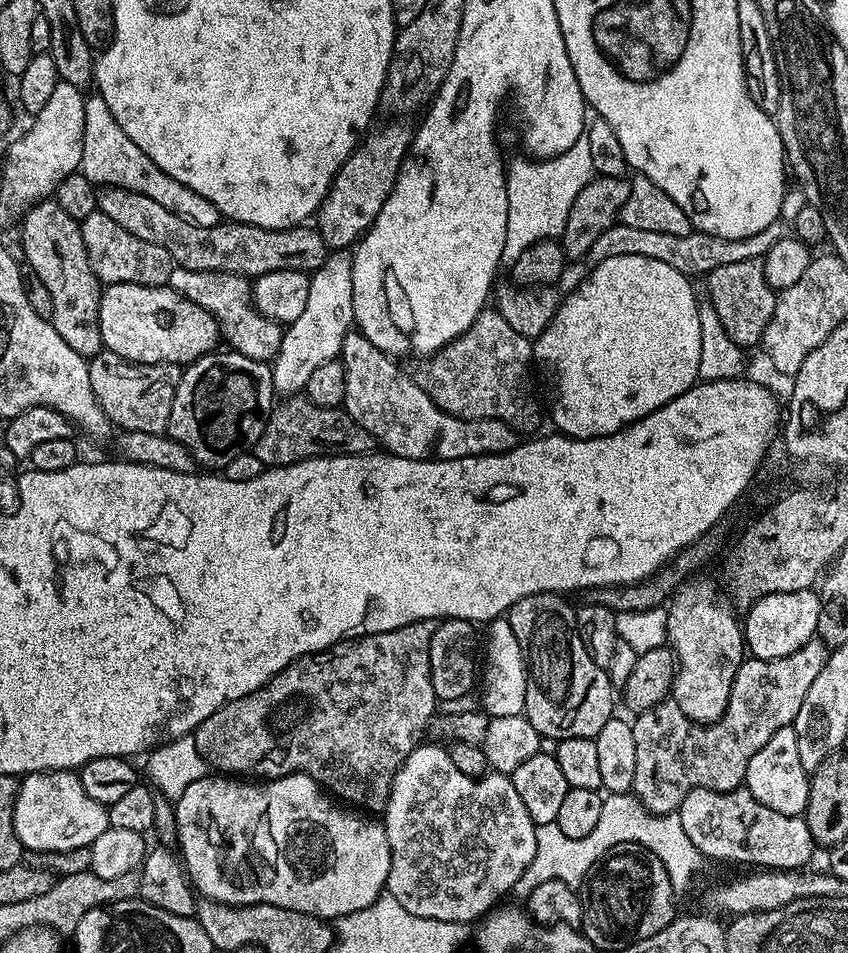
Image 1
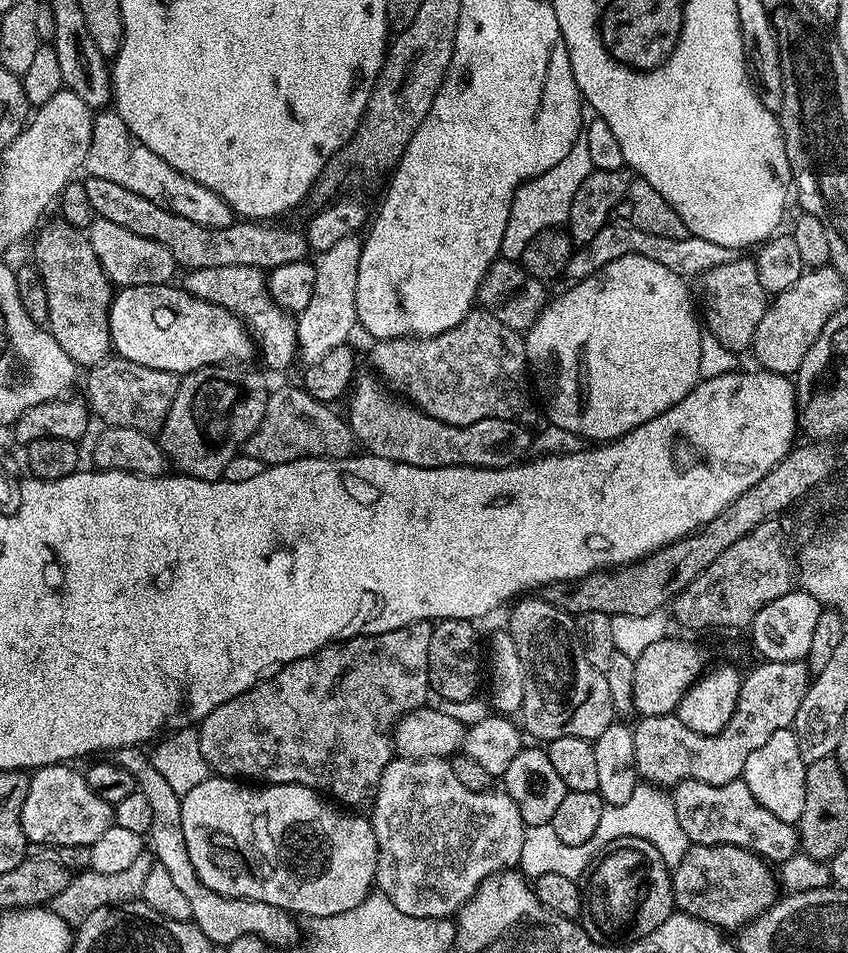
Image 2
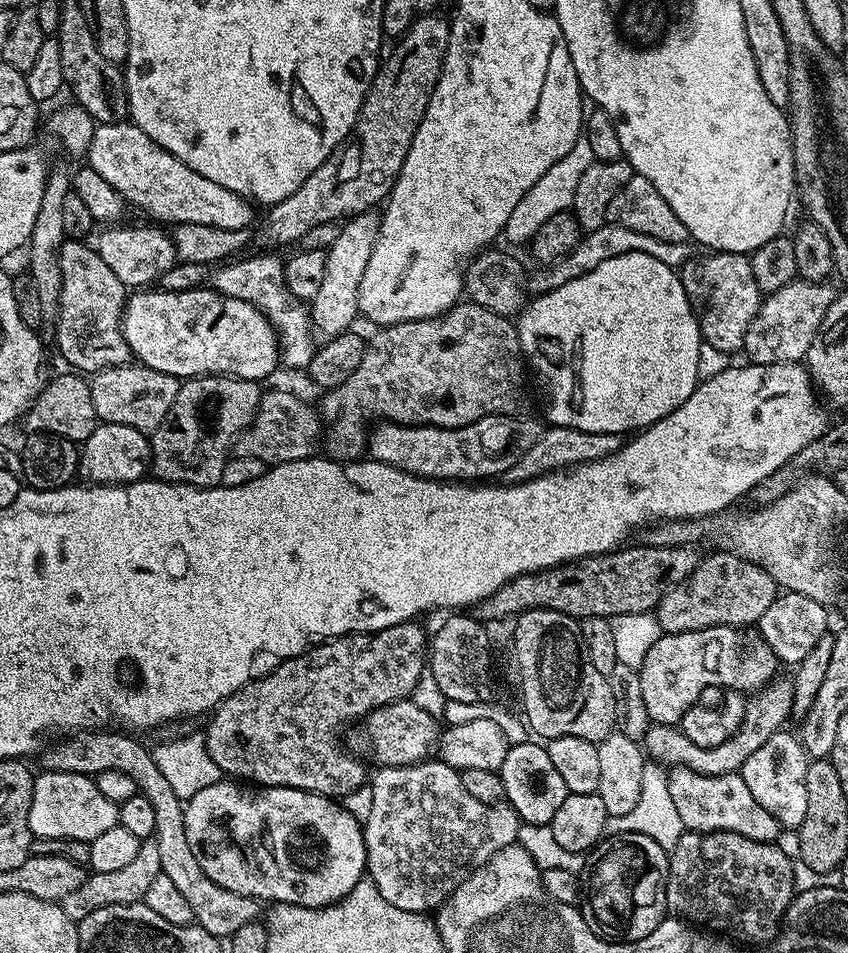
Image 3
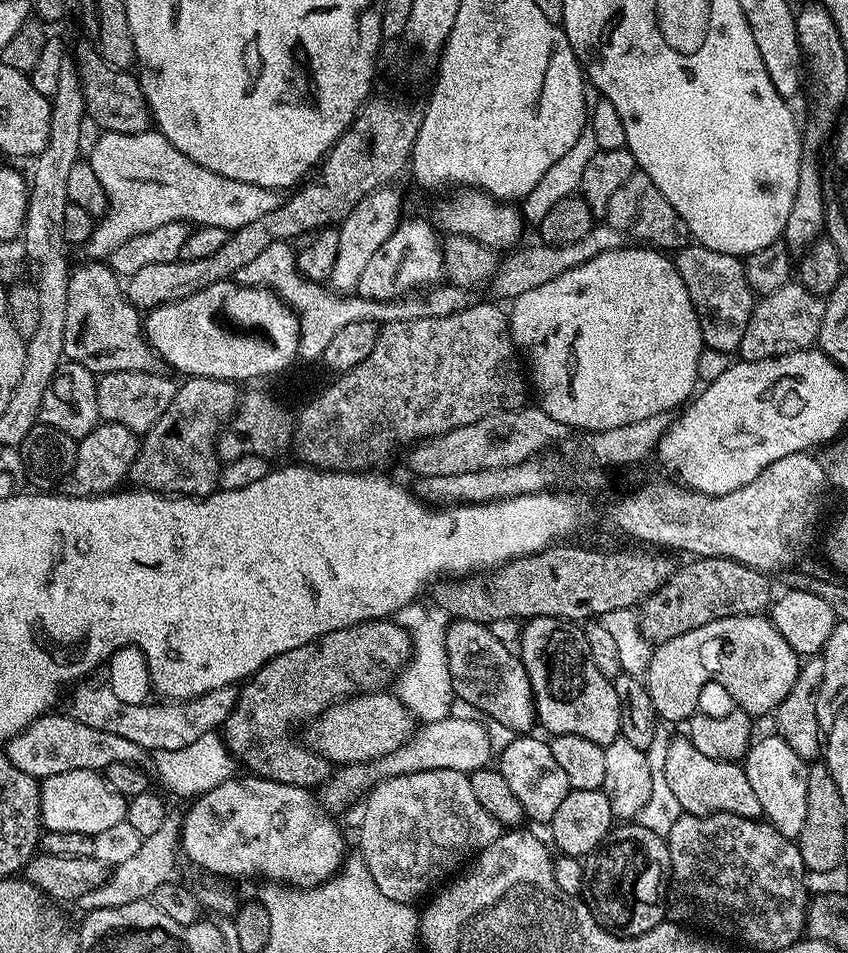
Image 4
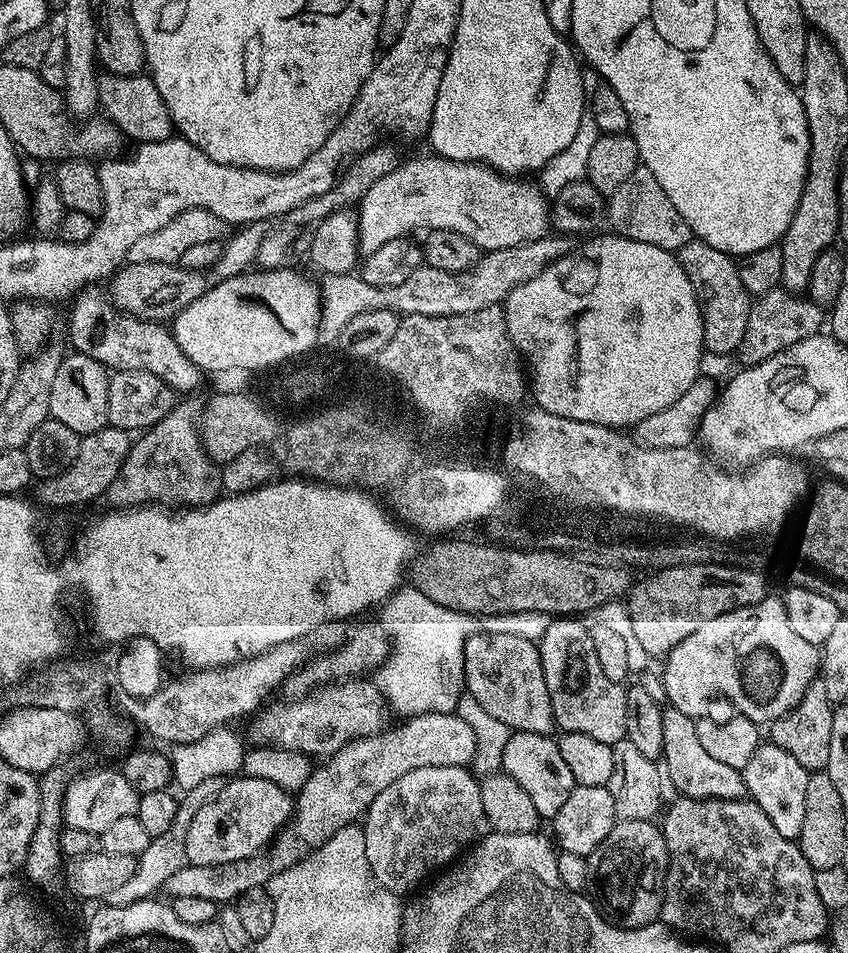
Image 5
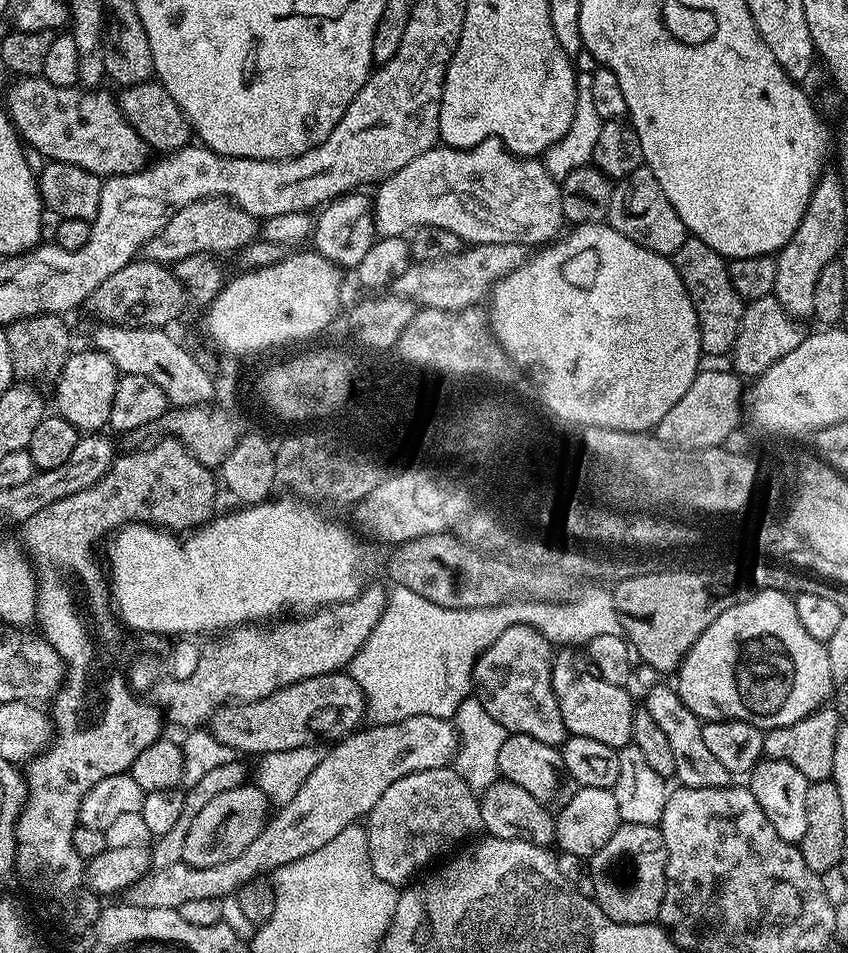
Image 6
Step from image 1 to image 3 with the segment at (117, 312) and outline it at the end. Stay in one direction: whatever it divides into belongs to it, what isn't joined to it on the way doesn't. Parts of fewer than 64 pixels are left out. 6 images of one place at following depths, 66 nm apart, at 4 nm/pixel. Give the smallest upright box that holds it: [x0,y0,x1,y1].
[120,286,280,382]

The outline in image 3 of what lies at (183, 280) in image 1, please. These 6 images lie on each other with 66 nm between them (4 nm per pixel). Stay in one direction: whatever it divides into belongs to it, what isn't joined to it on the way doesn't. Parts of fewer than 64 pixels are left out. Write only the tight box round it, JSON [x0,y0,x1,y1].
[210,256,317,369]

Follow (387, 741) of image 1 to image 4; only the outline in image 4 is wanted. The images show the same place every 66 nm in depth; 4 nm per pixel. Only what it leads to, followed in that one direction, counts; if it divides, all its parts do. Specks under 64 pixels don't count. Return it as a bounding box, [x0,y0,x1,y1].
[222,618,412,790]

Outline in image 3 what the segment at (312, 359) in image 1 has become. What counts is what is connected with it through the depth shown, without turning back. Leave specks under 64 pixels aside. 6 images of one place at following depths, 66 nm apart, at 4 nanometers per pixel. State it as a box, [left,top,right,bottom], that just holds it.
[310,211,380,337]

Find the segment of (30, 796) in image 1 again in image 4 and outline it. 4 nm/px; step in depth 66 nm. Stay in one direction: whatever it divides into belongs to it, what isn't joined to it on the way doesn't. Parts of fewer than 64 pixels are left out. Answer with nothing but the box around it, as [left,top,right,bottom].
[40,770,127,837]

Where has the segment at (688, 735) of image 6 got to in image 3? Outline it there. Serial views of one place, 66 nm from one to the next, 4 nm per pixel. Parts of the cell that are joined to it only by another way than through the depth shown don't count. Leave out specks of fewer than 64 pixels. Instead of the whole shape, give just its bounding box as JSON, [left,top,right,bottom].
[667,766,782,844]

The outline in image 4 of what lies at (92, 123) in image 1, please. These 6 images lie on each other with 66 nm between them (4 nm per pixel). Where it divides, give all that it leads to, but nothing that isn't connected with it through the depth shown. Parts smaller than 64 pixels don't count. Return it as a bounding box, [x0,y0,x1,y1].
[86,130,281,258]

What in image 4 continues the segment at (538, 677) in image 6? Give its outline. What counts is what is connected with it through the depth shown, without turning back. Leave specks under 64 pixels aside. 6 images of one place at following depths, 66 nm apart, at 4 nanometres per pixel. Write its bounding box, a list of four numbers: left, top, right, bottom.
[444,619,537,734]

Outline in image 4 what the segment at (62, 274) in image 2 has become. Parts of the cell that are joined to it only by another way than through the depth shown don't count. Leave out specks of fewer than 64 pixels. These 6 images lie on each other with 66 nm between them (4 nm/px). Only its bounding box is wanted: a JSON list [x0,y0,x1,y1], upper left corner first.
[64,262,162,374]

